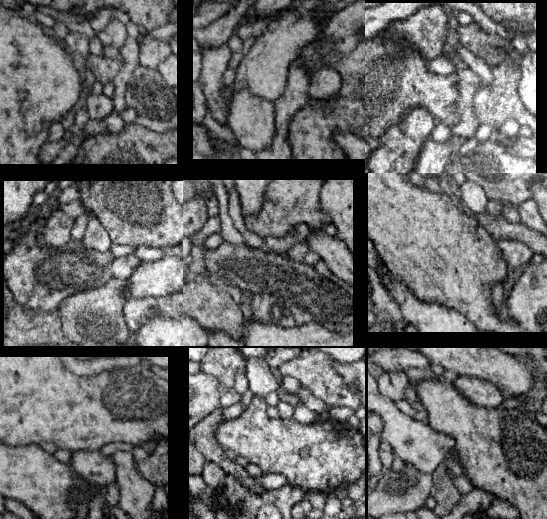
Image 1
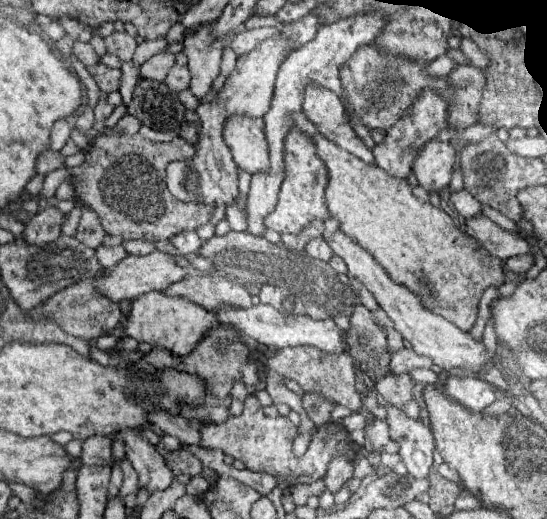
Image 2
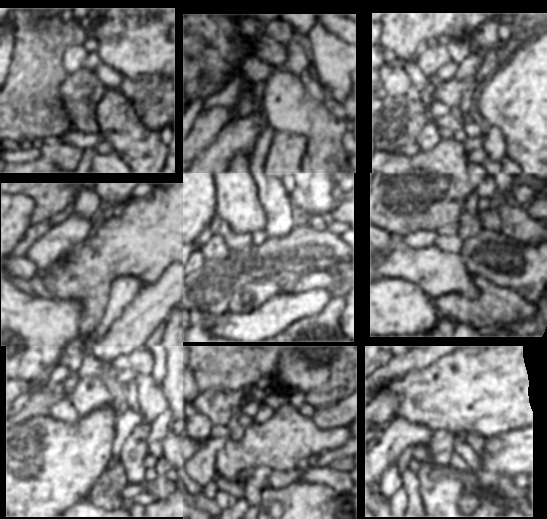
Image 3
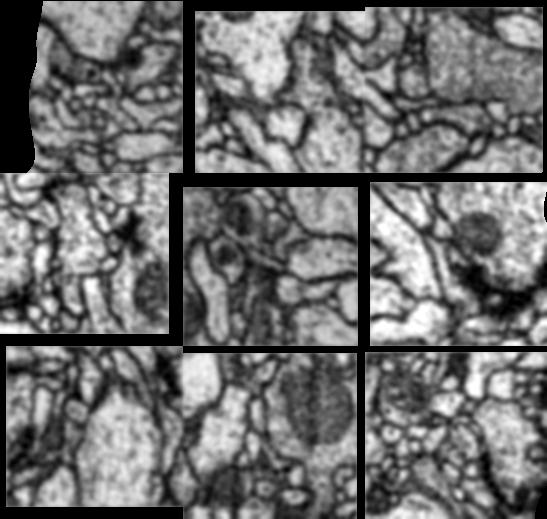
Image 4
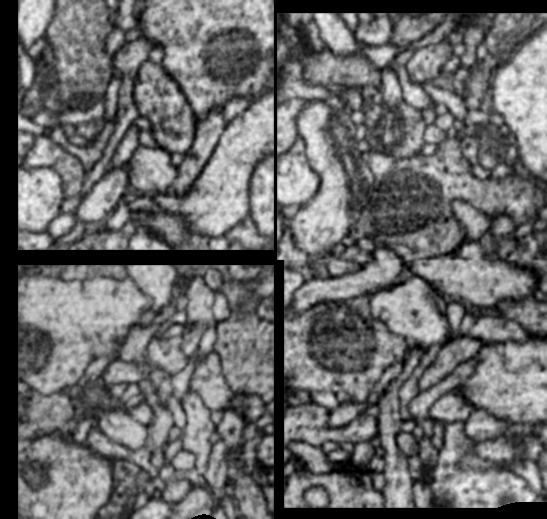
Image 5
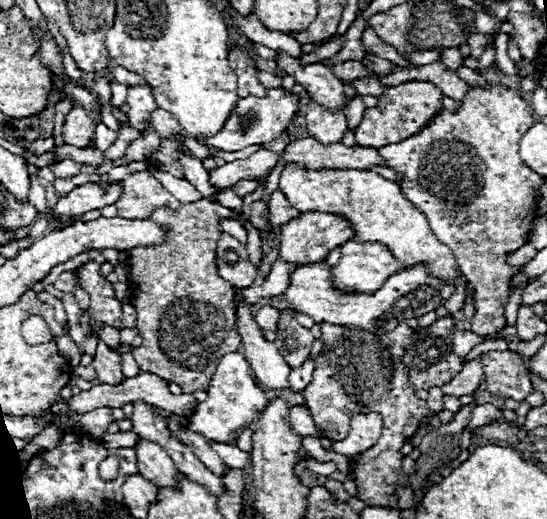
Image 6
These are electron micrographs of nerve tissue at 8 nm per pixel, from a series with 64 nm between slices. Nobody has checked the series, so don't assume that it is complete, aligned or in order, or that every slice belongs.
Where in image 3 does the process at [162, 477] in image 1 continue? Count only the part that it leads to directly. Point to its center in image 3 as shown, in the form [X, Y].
[347, 464]

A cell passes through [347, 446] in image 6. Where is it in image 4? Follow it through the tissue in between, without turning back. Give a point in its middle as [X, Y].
[296, 476]

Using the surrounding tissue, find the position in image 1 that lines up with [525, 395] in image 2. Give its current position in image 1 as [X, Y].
[528, 396]

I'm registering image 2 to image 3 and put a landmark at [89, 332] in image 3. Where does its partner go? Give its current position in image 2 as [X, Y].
[457, 322]

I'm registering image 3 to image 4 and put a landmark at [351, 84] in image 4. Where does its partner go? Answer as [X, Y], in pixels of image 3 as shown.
[81, 227]

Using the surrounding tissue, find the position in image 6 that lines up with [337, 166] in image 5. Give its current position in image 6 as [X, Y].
[388, 302]

